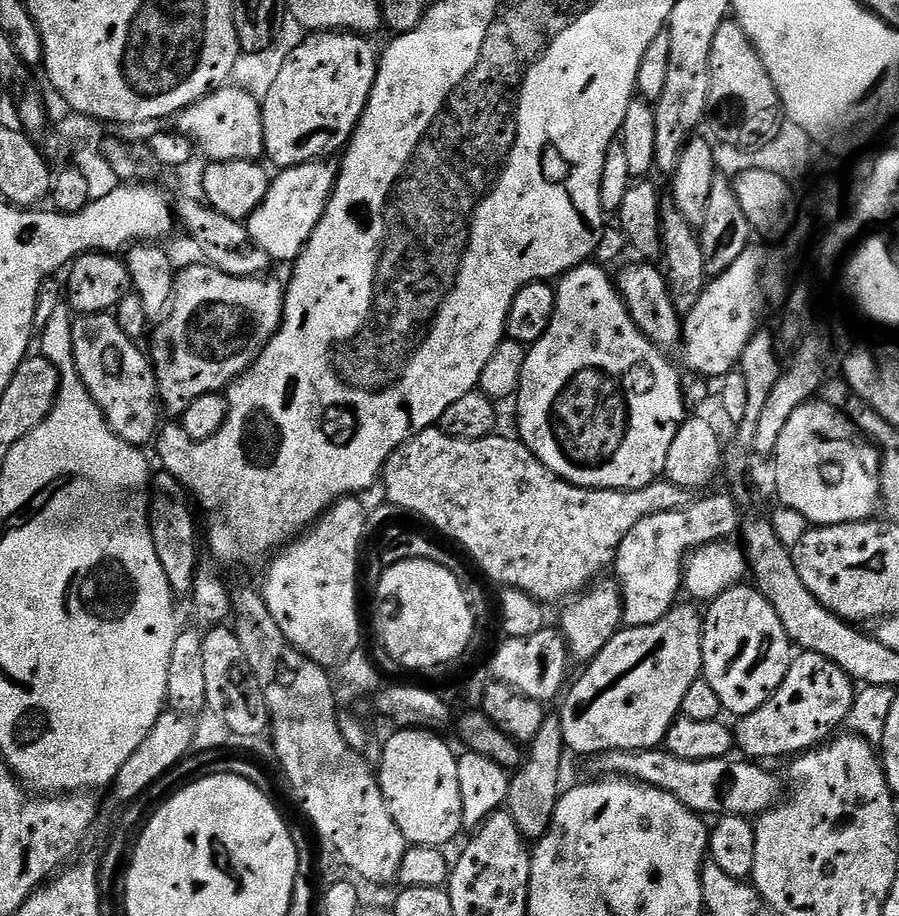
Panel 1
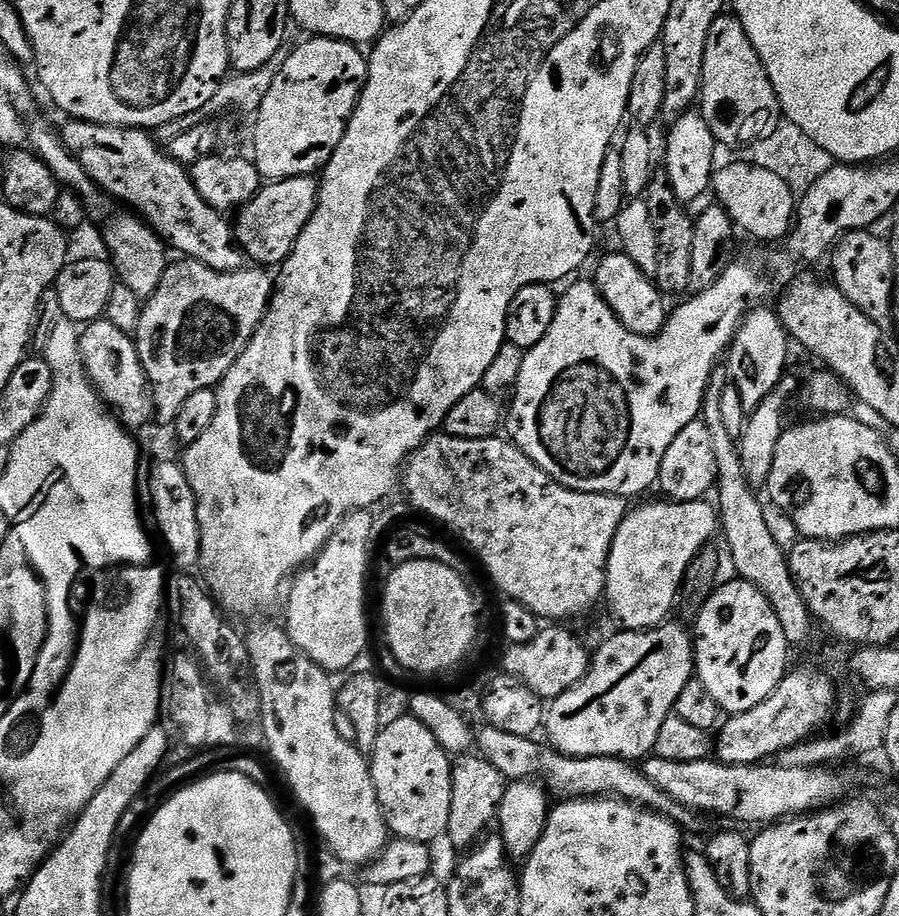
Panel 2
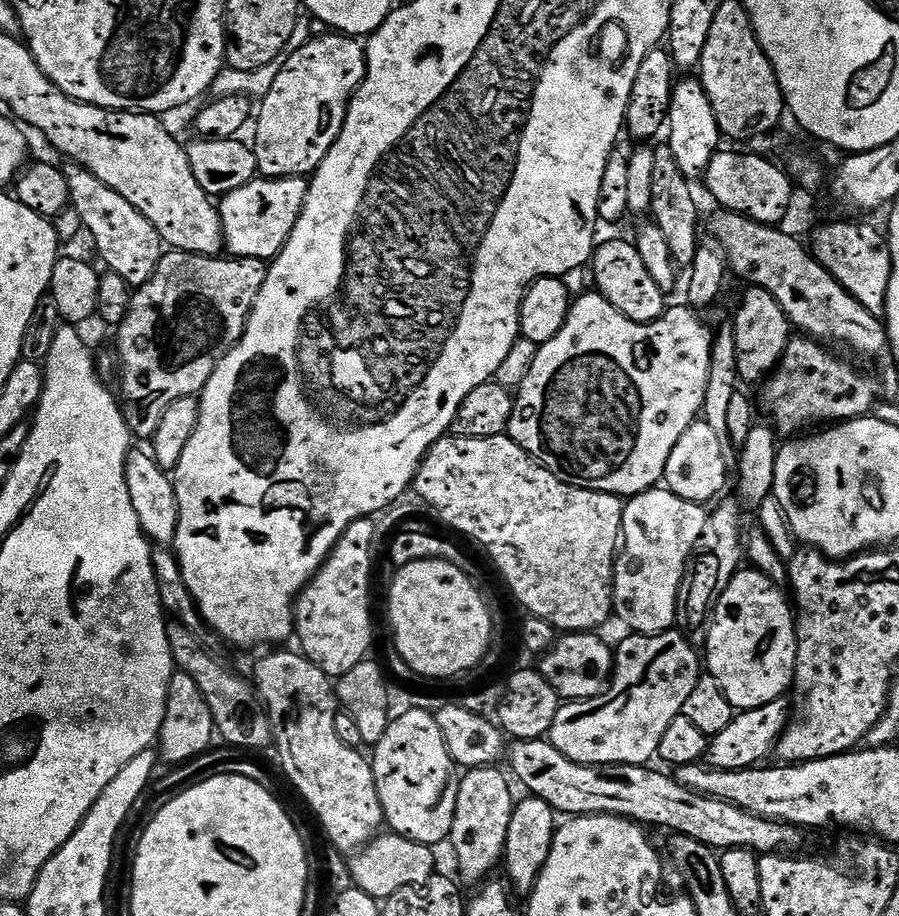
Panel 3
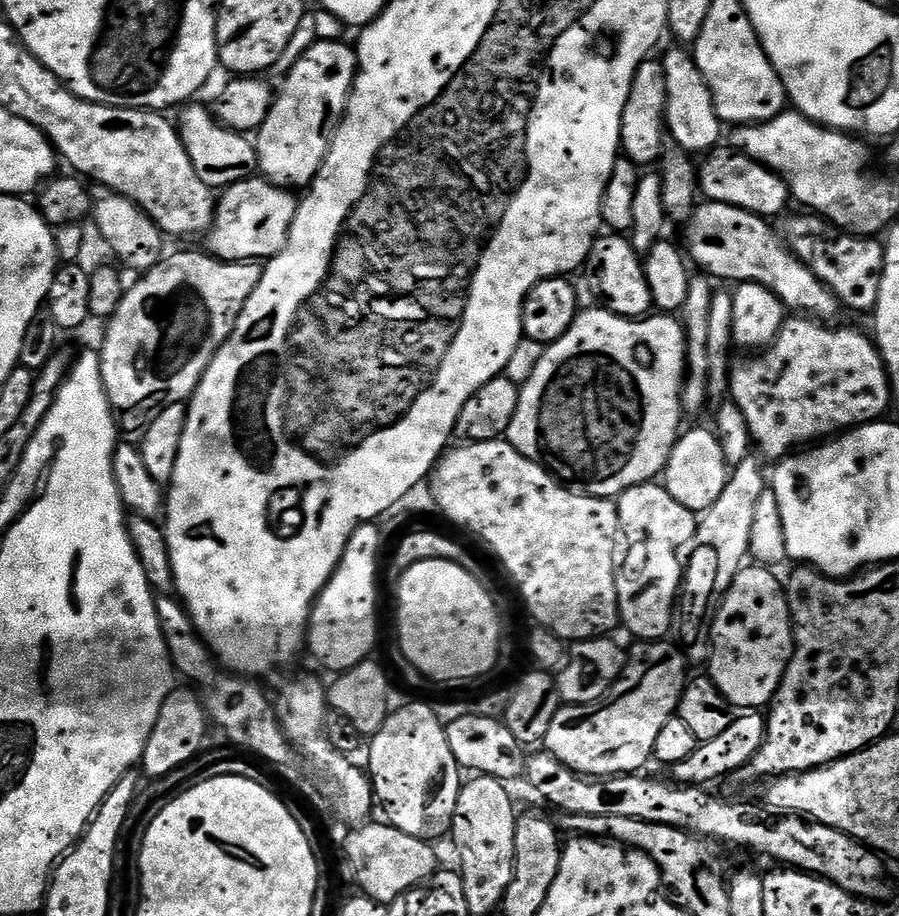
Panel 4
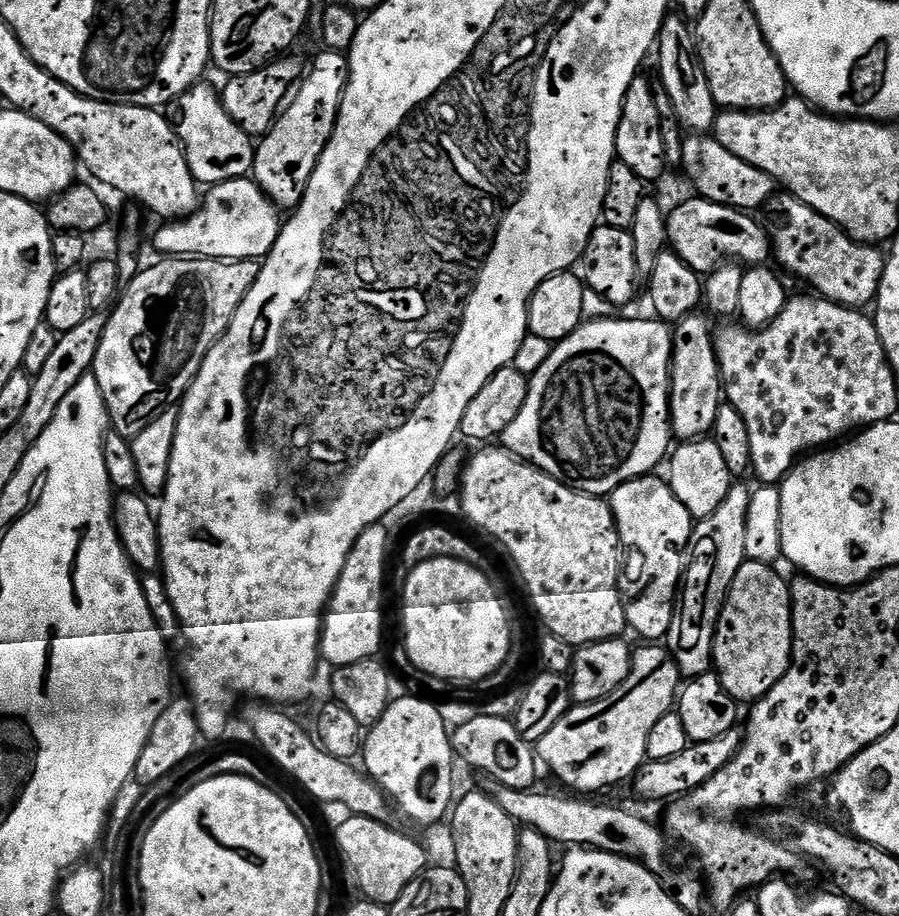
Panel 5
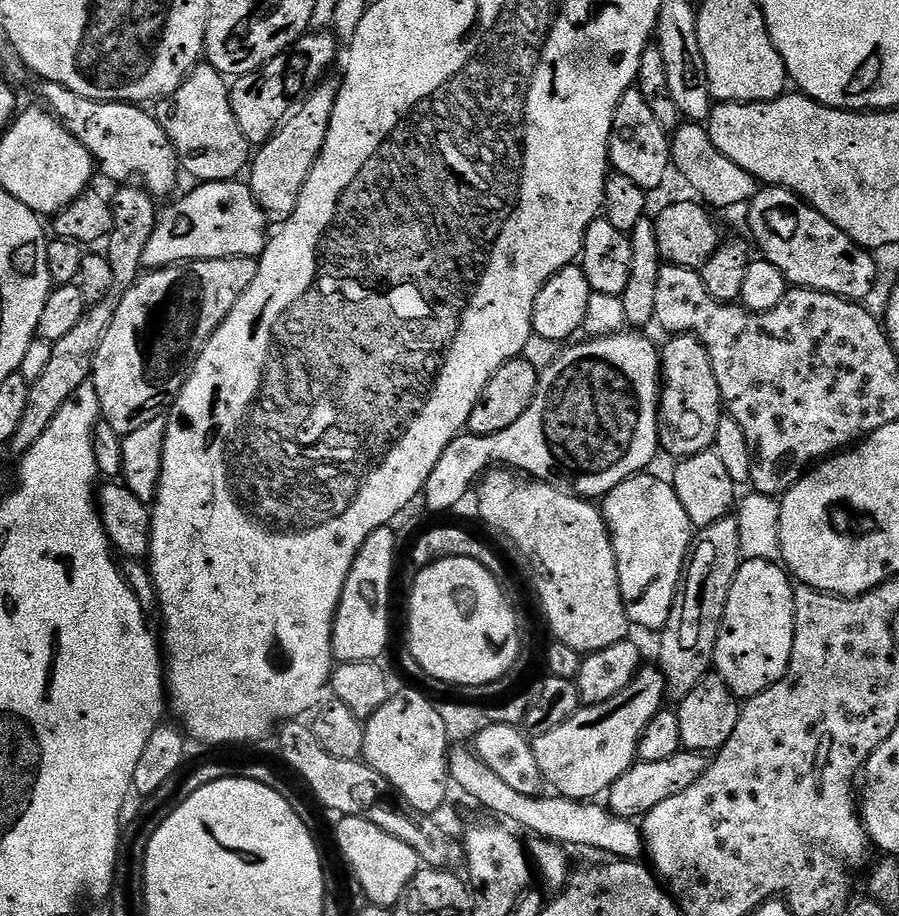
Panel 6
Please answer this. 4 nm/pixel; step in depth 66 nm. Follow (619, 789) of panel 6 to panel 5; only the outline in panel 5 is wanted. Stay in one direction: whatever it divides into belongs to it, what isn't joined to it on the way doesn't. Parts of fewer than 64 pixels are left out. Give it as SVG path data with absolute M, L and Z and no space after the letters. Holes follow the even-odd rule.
M735 727L726 730L726 734L718 734L718 738L710 738L710 742L692 744L675 758L648 760L634 777L637 794L644 800L664 800L663 802L671 802L691 794L698 786L714 778L714 774L718 774L718 770L722 770L722 766L726 766L730 758L734 758L734 754L740 748L741 739L741 729Z

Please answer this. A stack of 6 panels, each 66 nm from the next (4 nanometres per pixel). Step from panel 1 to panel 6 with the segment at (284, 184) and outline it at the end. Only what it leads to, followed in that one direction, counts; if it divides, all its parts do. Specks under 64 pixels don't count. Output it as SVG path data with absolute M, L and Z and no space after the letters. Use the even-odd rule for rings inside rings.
M239 179L200 182L181 200L173 199L173 204L157 215L154 234L150 234L150 242L146 242L144 268L155 270L183 266L189 260L259 257L270 232L267 232L264 212L258 206L251 187L240 183Z

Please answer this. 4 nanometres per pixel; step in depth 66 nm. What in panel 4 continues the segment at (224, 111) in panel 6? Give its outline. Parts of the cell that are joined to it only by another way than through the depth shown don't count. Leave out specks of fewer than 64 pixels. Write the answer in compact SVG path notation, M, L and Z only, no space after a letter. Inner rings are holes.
M192 102L183 109L178 119L180 141L184 143L186 154L190 154L190 162L194 162L194 170L198 178L210 190L223 190L239 180L247 180L257 171L256 146L247 135L233 132L219 123L211 111L202 105Z

